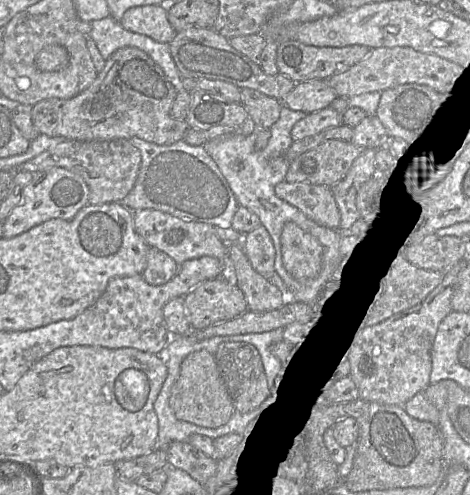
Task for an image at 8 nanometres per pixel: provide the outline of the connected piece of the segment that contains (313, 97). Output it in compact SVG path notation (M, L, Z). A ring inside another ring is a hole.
M324 79L297 82L294 89L281 101L294 111L307 114L322 110L338 97L335 90Z

